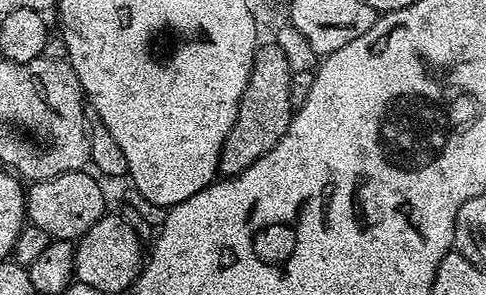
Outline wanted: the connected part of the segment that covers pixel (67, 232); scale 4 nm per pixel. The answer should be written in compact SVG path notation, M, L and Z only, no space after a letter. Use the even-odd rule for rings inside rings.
M88 170L67 172L49 180L35 181L26 192L26 216L31 227L46 230L48 237L53 240L79 241L86 230L90 230L90 226L94 226L94 222L106 214L104 192L99 182Z

